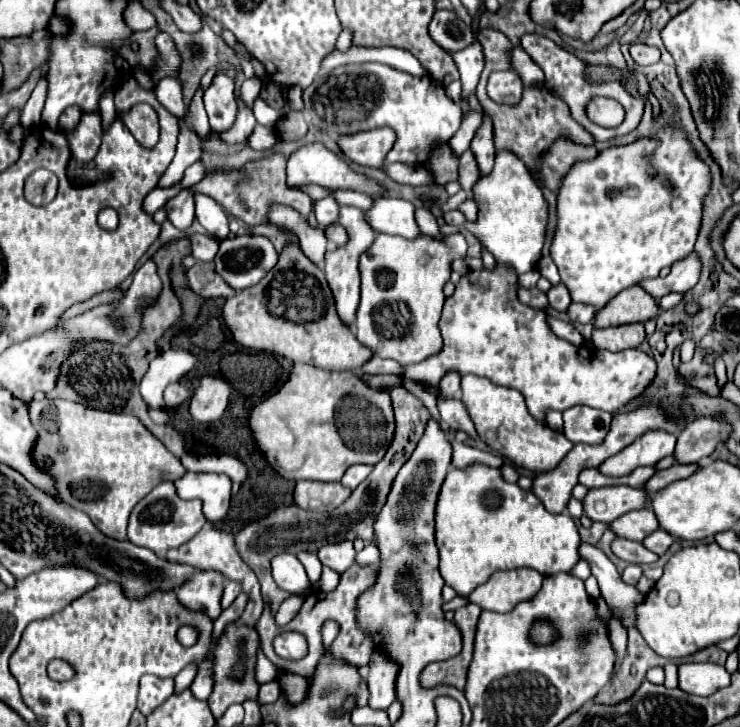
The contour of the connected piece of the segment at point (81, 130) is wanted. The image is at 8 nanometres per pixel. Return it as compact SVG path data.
M84 113L84 115L86 117L80 119L80 123L72 131L72 135L68 135L72 157L82 165L86 165L88 161L92 161L96 157L100 143L102 143L100 115L98 113Z

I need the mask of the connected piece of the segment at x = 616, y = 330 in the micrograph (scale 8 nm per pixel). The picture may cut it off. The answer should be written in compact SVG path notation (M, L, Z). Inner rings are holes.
M628 323L628 325L592 331L594 347L608 349L608 351L622 351L628 347L638 347L644 339L646 339L644 323Z

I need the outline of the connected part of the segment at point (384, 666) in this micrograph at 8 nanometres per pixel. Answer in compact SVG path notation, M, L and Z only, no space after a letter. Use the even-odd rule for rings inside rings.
M380 647L374 649L368 663L368 689L370 689L370 707L388 709L396 701L396 663L388 655L380 655Z

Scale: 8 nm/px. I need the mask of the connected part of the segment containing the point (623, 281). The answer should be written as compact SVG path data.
M666 123L654 135L640 137L630 145L602 149L592 163L576 163L560 183L556 231L550 245L550 255L572 301L602 309L622 289L640 279L658 277L662 267L672 267L676 259L684 259L694 249L708 191L710 167L700 159L688 133L676 123Z

